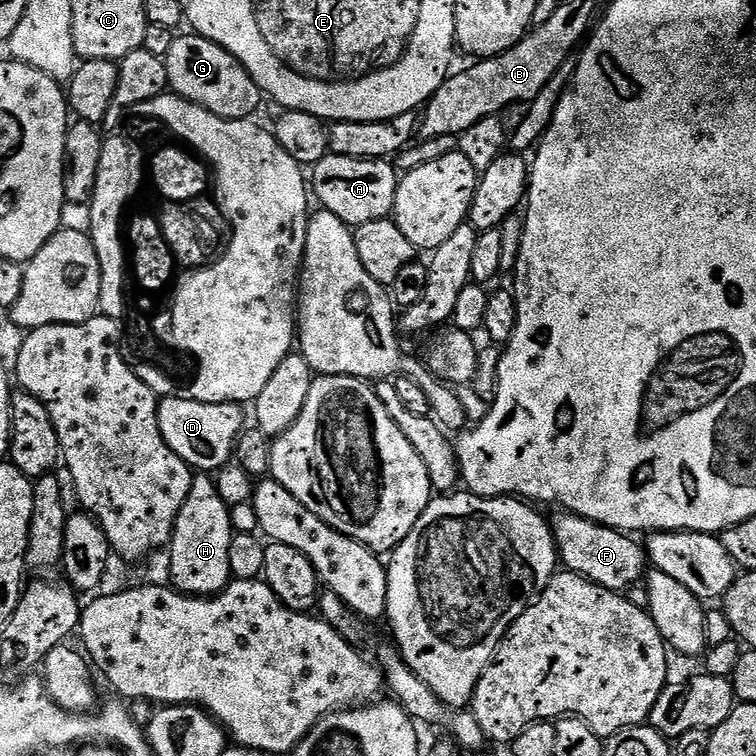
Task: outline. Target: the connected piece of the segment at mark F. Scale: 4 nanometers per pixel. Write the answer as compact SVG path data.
M561 511L560 516L551 517L552 533L556 539L558 560L567 571L585 576L590 582L600 587L618 592L627 593L628 589L637 587L646 576L646 552L643 547L635 544L631 535L607 528L575 516L573 512Z

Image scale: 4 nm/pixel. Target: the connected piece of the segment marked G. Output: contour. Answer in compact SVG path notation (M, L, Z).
M195 34L177 35L166 57L168 86L183 100L194 102L210 114L218 114L227 120L247 120L258 110L262 102L260 88L250 74L222 46Z

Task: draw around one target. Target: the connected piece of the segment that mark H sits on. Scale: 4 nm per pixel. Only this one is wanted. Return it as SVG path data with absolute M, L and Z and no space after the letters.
M208 474L193 475L190 494L186 502L182 502L182 510L178 510L178 518L174 522L170 549L172 553L168 556L168 572L172 575L171 587L178 592L183 592L186 596L216 596L227 588L233 579L230 570L230 542L234 533L230 522L230 507L219 496L219 486L217 481Z

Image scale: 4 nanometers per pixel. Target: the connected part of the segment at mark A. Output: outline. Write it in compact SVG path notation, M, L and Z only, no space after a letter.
M353 156L322 158L310 172L310 188L320 199L319 207L336 214L349 226L359 226L375 220L386 220L396 206L398 172L388 160L359 160Z

